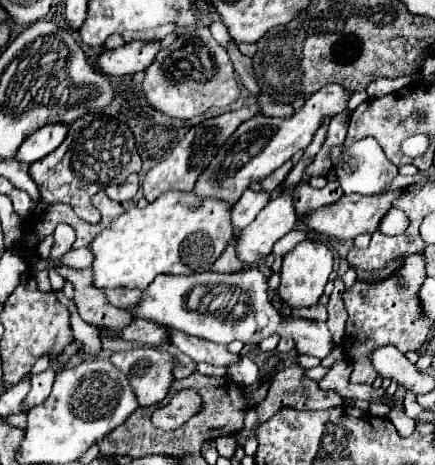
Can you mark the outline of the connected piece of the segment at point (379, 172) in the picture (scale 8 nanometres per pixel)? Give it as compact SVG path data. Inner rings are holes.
M365 137L349 147L345 145L335 145L329 151L329 157L333 161L333 171L337 175L337 181L341 183L345 195L351 193L361 193L361 195L375 195L379 193L387 183L391 183L391 179L397 175L397 167L393 167L393 163L389 163L389 159L385 157L383 149L373 137Z

